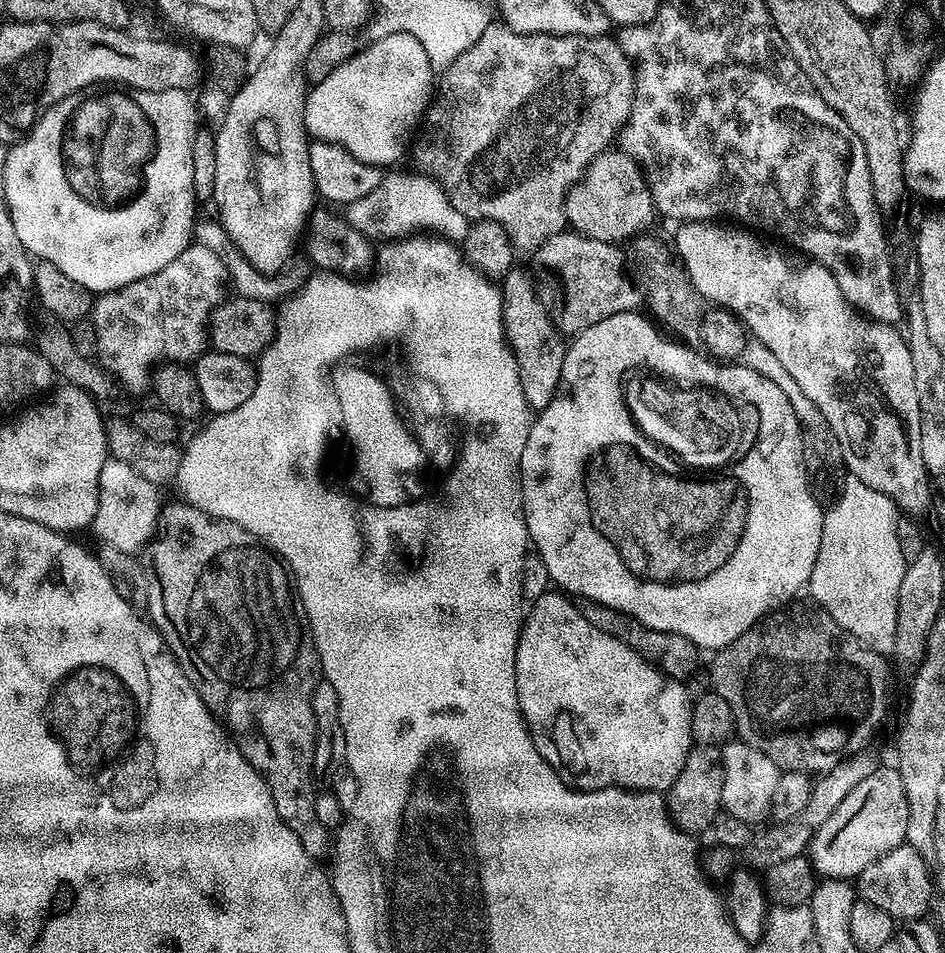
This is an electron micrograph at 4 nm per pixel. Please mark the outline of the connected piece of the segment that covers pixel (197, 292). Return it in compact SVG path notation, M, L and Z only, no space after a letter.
M194 242L184 248L182 254L178 254L178 258L174 258L174 262L169 262L166 266L162 266L162 270L158 270L158 274L150 274L146 278L140 278L138 282L130 282L126 286L119 288L117 292L106 292L97 295L94 300L94 307L90 313L90 323L94 326L94 330L98 334L98 350L96 351L96 355L99 363L107 368L127 391L128 388L132 392L140 392L143 388L145 391L150 384L150 369L153 366L159 365L161 362L192 362L195 361L201 352L205 351L208 321L213 310L225 299L226 293L224 293L224 288L226 292L226 273L223 262L212 250L208 250Z

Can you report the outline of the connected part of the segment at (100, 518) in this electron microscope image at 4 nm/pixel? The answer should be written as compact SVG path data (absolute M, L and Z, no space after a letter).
M109 458L102 466L98 510L91 527L105 540L109 549L136 554L152 539L158 527L157 489L135 473L126 462Z

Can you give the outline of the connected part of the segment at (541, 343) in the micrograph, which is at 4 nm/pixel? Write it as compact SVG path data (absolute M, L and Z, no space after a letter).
M513 266L503 275L499 290L504 302L504 333L508 338L508 344L511 345L512 352L515 353L516 361L520 367L522 394L526 398L529 408L539 410L550 406L550 402L560 385L566 340L560 329L556 327L553 313L549 309L547 312L543 302L540 301L539 296L541 295L538 293L538 288L530 288L530 281L520 274L520 266Z

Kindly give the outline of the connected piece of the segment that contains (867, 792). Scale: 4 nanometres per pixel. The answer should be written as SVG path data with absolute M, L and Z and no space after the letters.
M877 767L868 778L862 779L862 782L855 786L846 798L842 799L842 803L838 805L838 810L834 810L830 814L830 818L826 818L826 822L822 822L822 826L815 829L810 840L812 866L821 877L851 881L859 876L862 870L866 870L866 866L870 866L870 862L882 858L882 854L890 854L890 850L905 843L908 838L907 826L908 803L899 771L895 767Z

